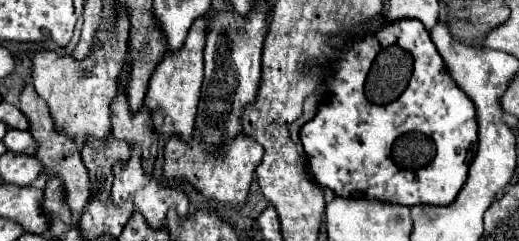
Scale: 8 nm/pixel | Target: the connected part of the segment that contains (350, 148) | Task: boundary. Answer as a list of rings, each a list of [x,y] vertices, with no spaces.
[[[397,20],[389,26],[381,28],[377,34],[351,44],[343,50],[343,56],[339,62],[333,64],[333,76],[329,78],[329,100],[319,106],[315,118],[307,122],[301,128],[301,142],[307,154],[307,172],[311,174],[313,182],[317,182],[323,188],[333,190],[335,196],[341,198],[365,198],[365,200],[377,200],[377,202],[389,202],[389,204],[401,204],[401,206],[417,206],[417,204],[431,204],[431,206],[447,206],[451,204],[461,186],[467,180],[469,162],[477,148],[477,122],[475,122],[475,108],[473,102],[467,98],[463,90],[457,88],[457,84],[451,80],[429,32],[419,24],[419,20]]]

